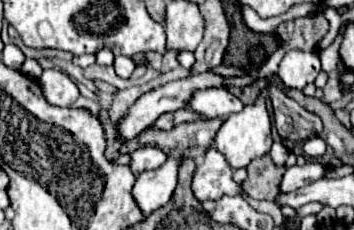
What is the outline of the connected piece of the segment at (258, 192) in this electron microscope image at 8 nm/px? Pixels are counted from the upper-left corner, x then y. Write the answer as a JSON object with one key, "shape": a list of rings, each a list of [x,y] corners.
{"shape":[[[262,155],[248,165],[248,179],[242,183],[242,189],[254,199],[270,199],[270,193],[280,189],[280,181],[286,167],[276,167],[270,155]]]}

